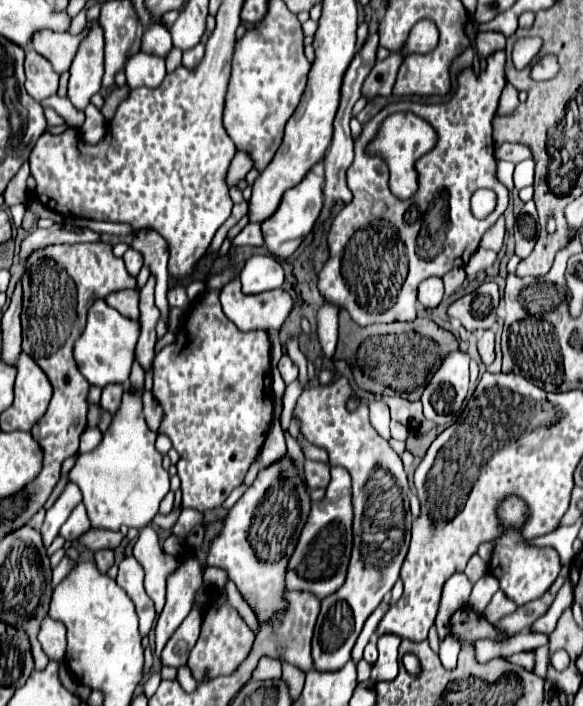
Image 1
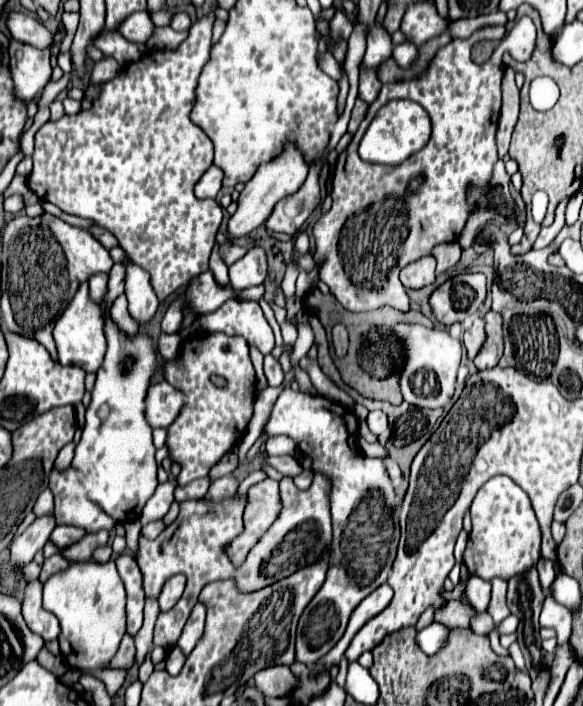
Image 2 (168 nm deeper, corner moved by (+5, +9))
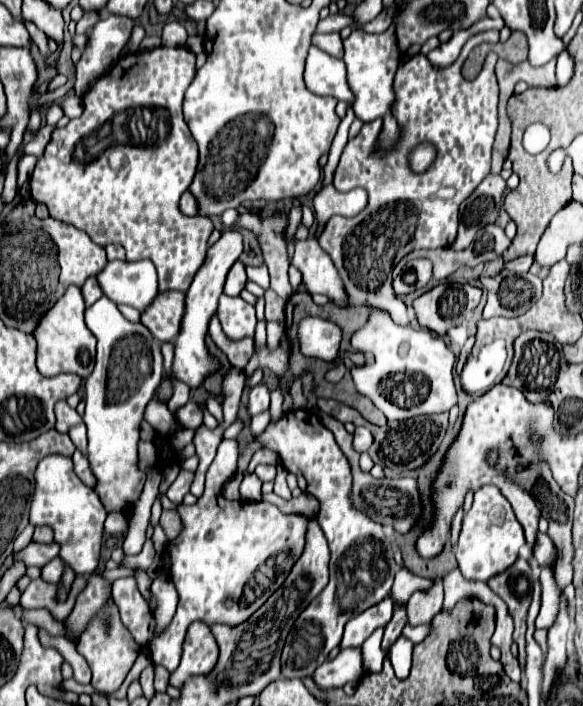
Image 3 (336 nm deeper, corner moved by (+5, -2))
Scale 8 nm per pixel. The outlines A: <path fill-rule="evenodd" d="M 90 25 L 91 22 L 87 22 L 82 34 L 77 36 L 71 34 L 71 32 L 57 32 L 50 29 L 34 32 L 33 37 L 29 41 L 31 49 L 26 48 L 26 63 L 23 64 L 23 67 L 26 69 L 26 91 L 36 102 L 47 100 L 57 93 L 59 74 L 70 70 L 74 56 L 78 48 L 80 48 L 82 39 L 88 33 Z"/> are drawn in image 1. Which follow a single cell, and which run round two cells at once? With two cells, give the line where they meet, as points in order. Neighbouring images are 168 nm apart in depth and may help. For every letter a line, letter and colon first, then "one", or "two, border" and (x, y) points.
A: two, border (31, 49), (41, 54), (51, 67), (59, 73)

